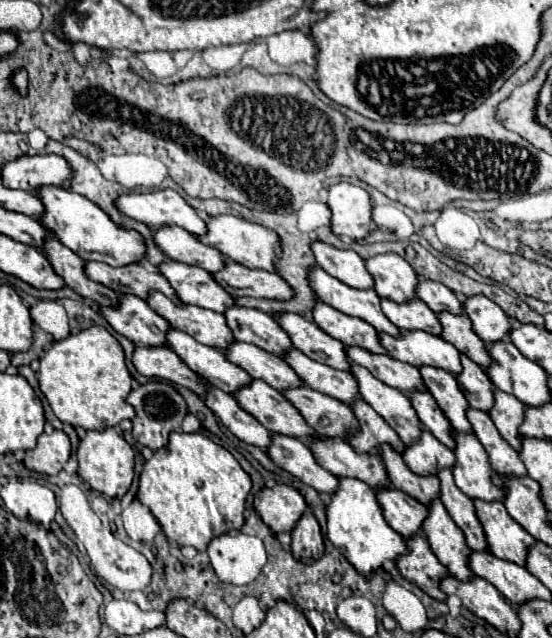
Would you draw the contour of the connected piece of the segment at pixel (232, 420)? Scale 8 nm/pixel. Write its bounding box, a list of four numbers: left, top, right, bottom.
[203,387,271,447]

